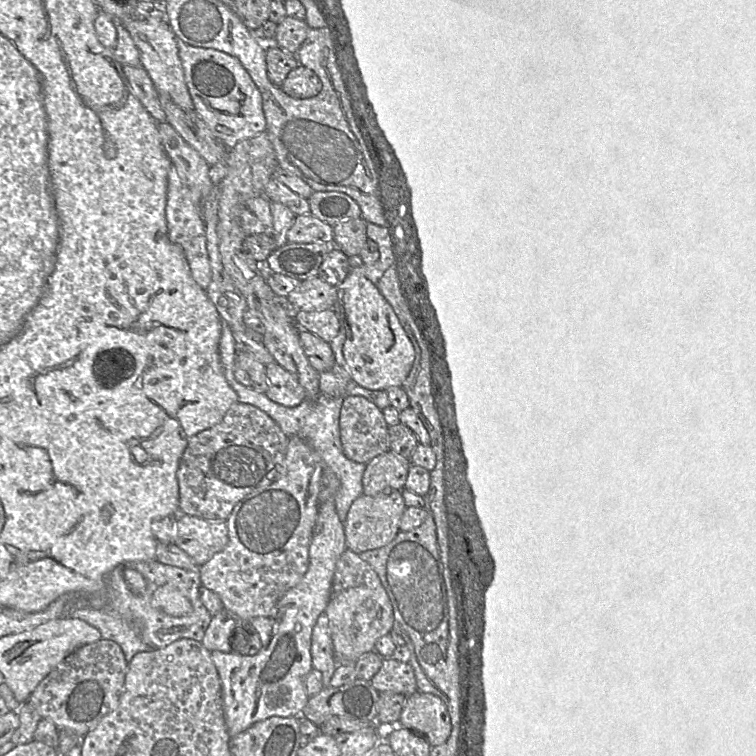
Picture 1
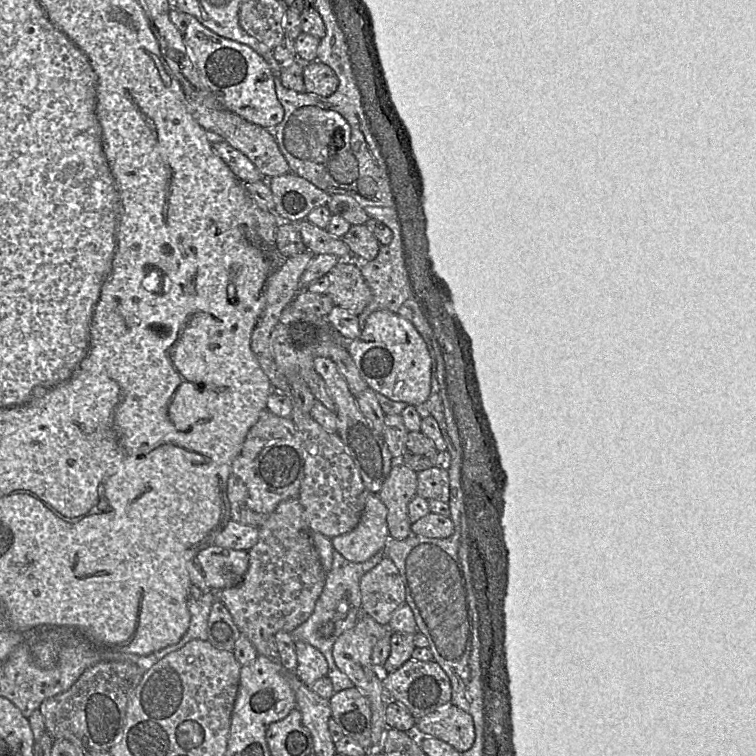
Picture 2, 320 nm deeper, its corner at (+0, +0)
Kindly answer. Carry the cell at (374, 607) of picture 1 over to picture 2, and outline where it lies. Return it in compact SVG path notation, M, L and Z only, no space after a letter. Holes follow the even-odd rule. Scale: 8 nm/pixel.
M384 557L360 579L361 611L377 623L386 626L393 612L405 602L405 585L393 561Z

